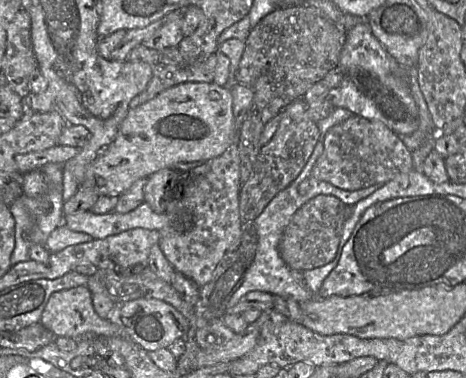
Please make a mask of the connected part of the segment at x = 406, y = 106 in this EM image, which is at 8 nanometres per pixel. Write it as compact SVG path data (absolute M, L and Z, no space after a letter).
M366 21L356 24L346 32L338 67L342 71L342 80L338 87L330 89L328 93L328 98L335 108L345 108L355 115L380 121L395 132L401 141L417 128L422 132L429 132L433 136L437 134L419 88L417 67L404 68L399 65L374 36Z

